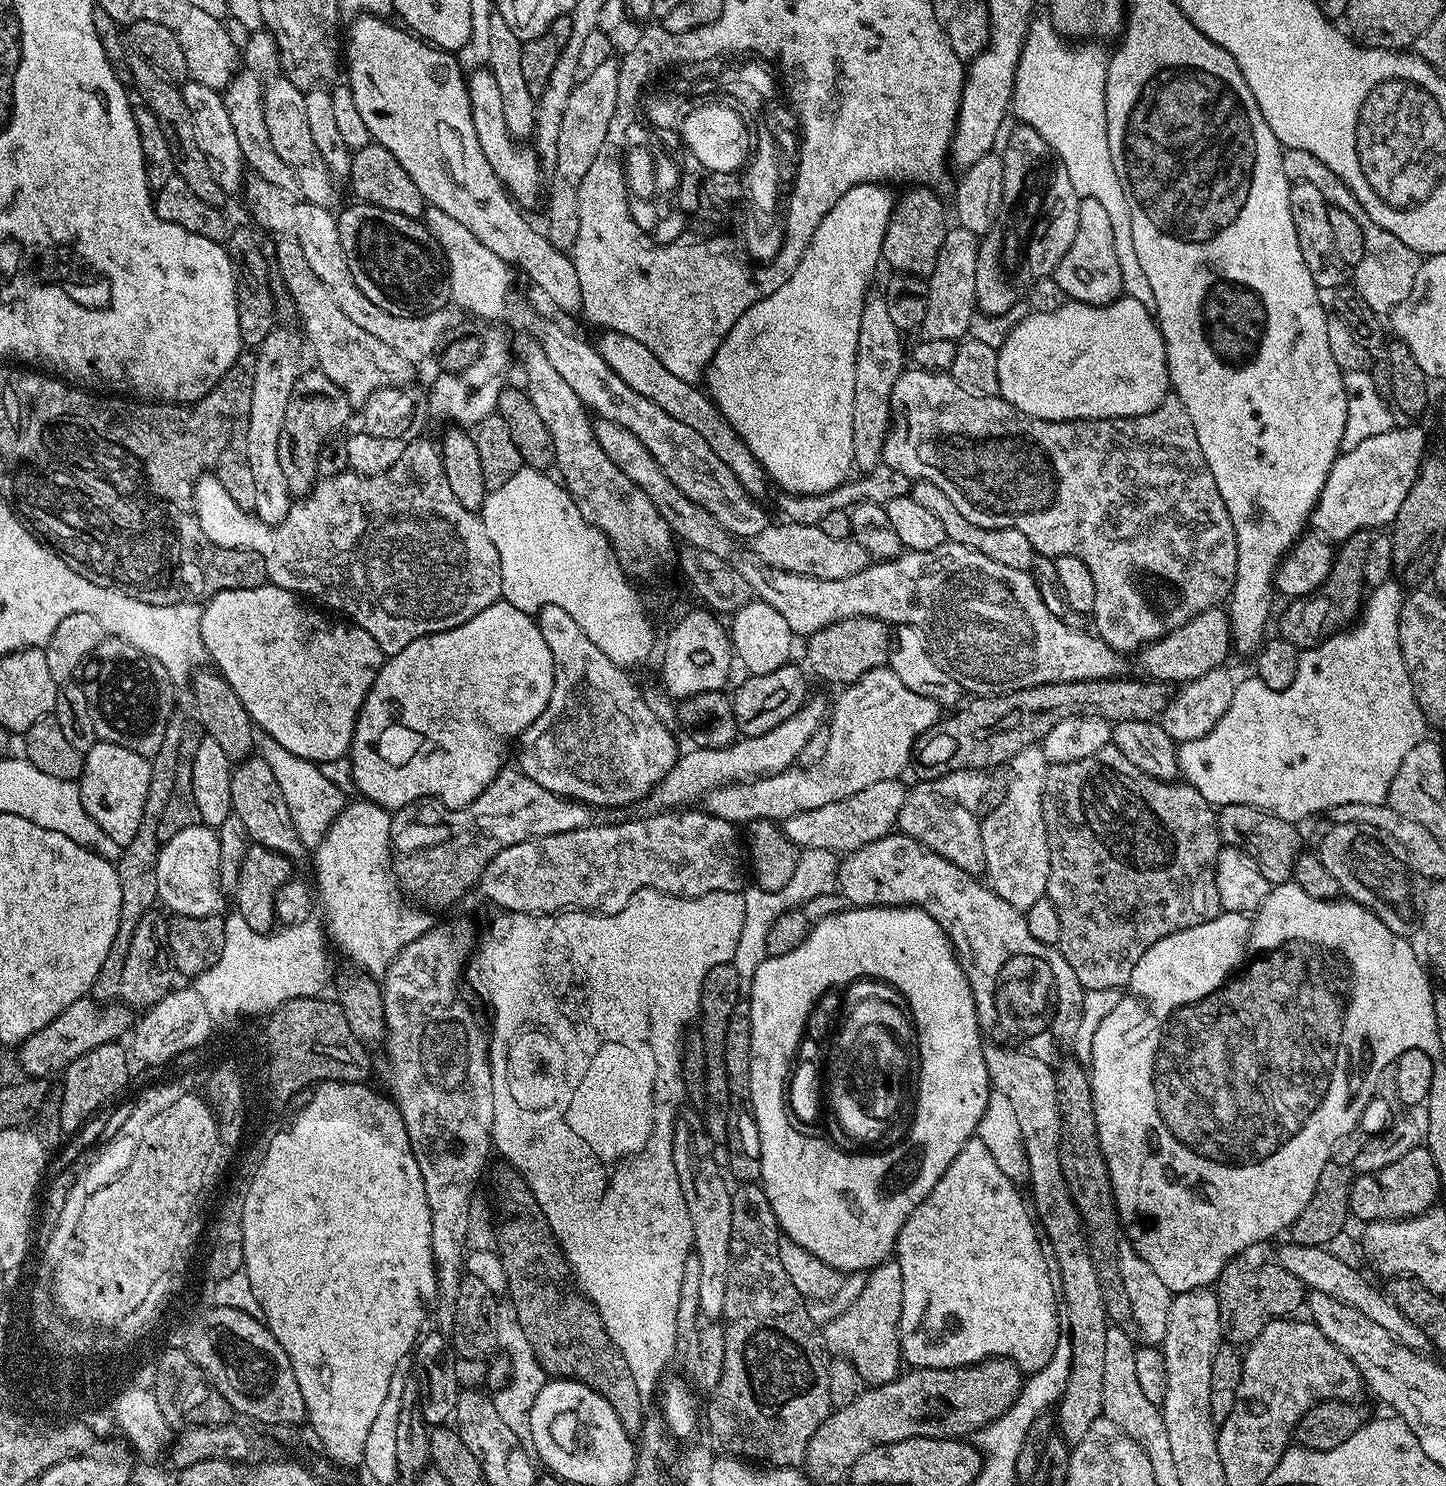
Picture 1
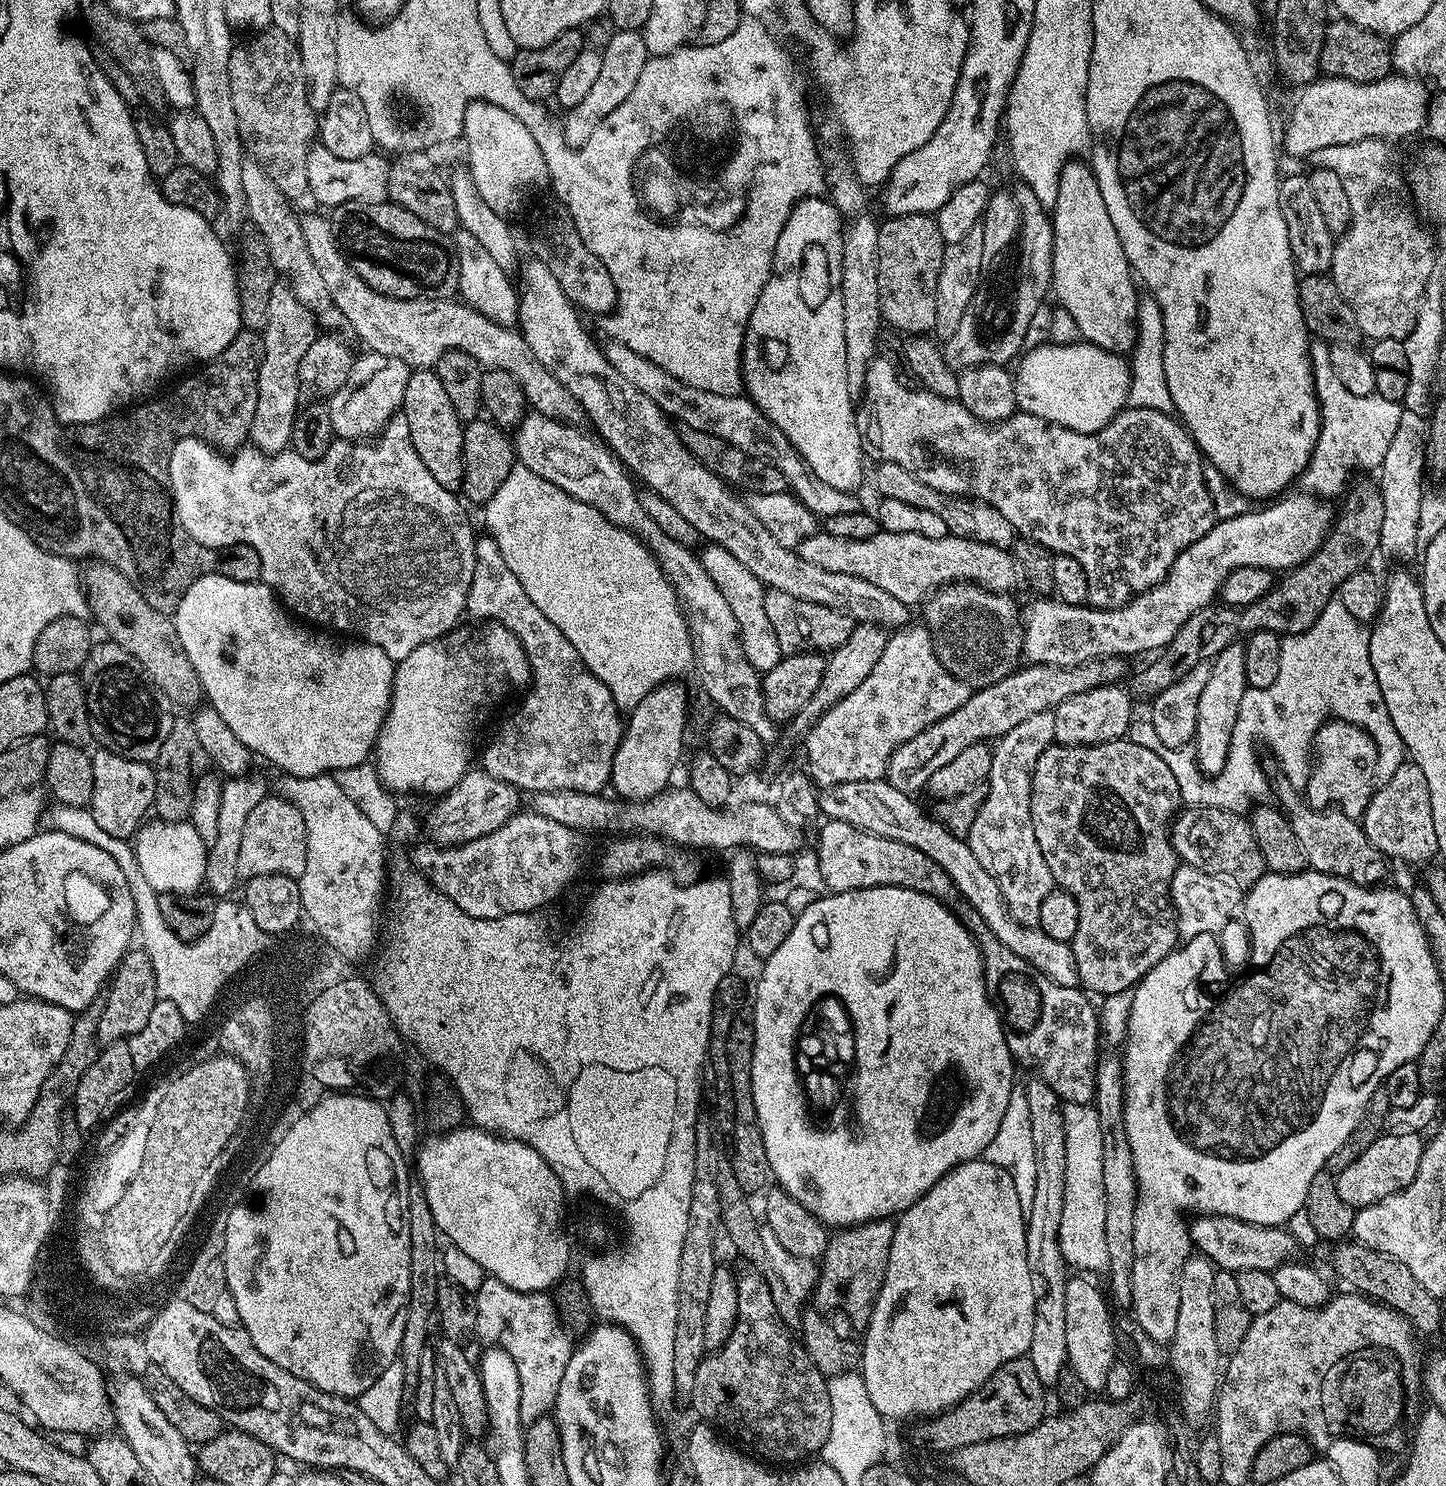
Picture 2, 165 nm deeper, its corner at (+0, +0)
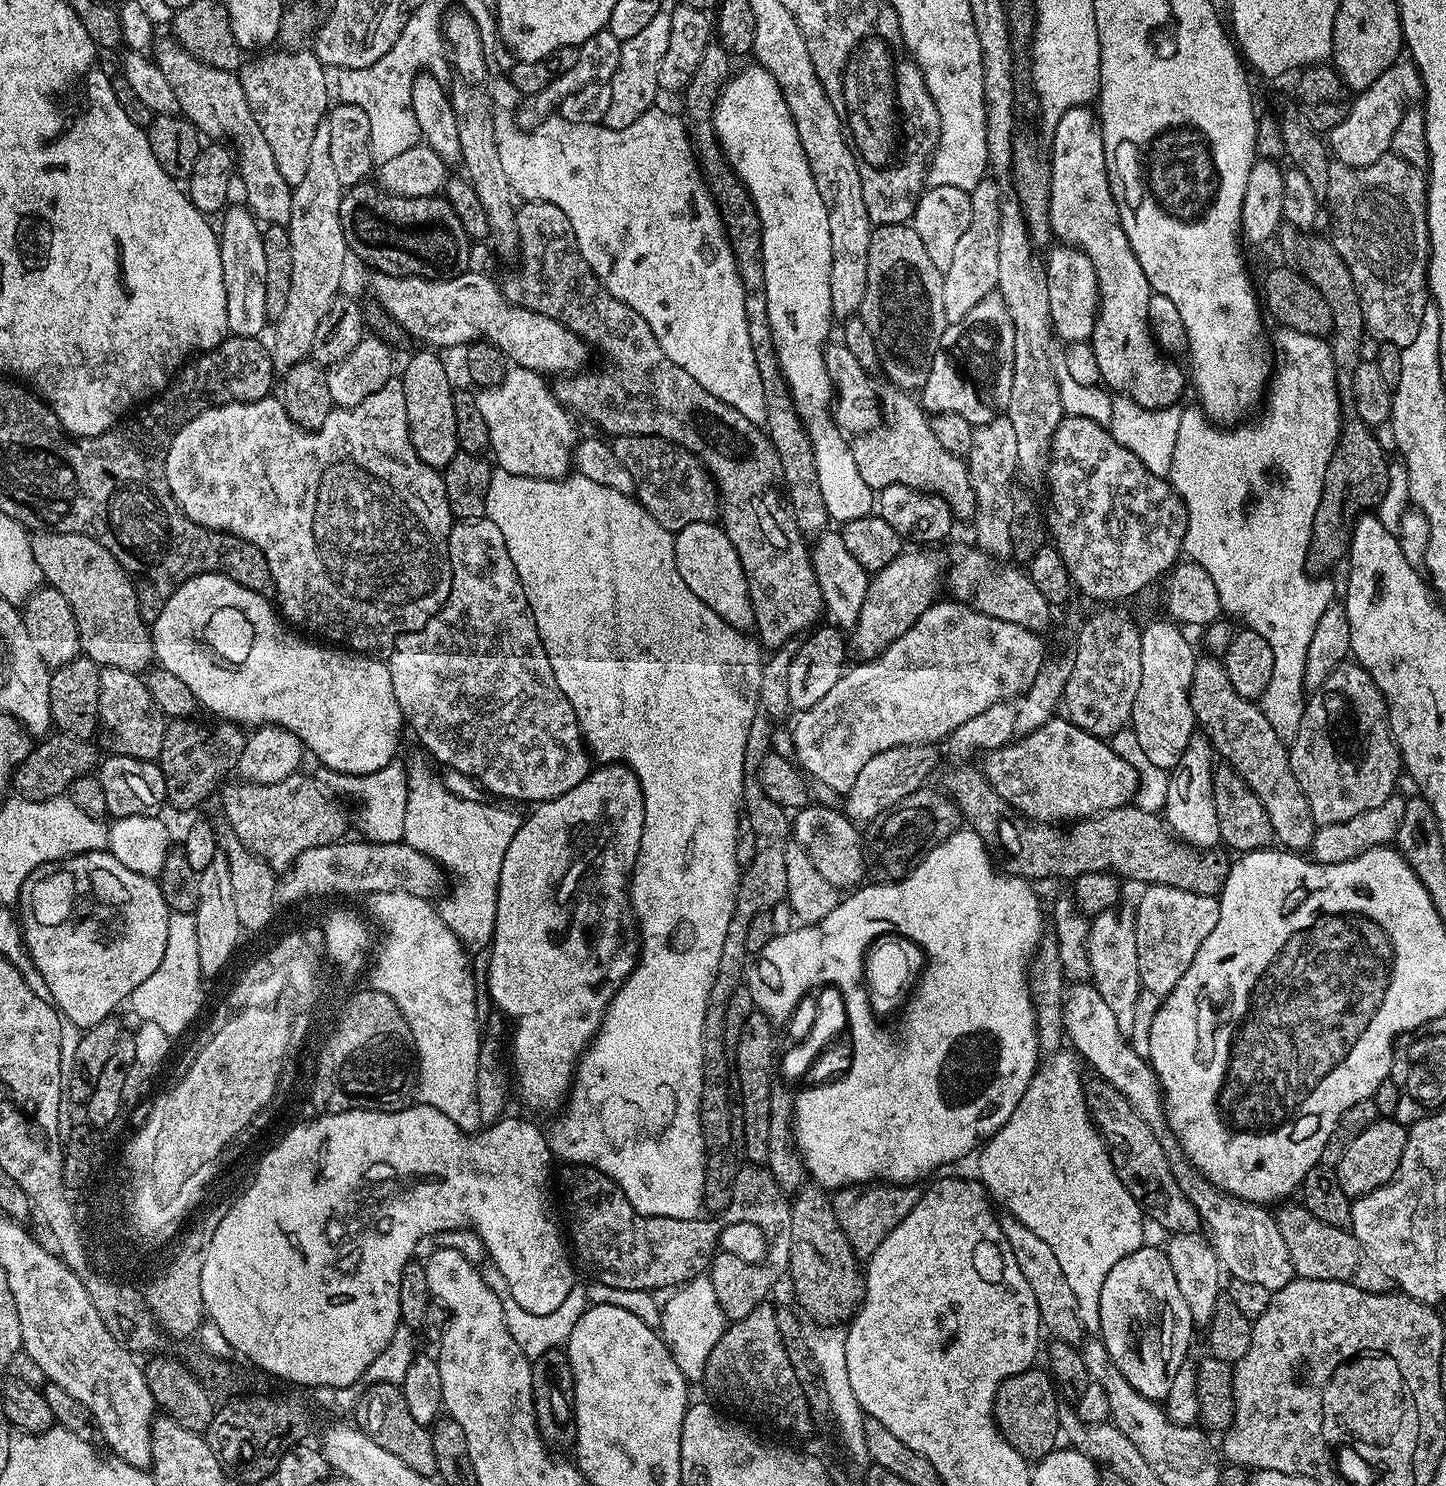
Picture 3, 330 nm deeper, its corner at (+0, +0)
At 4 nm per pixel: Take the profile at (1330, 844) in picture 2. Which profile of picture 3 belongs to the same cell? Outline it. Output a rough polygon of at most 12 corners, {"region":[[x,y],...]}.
{"region":[[1201,659],[1188,691],[1219,759],[1252,787],[1276,840],[1317,830],[1289,745],[1259,703]]}

